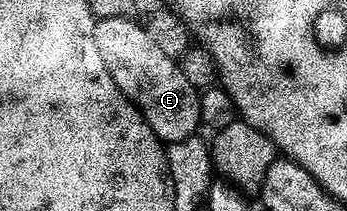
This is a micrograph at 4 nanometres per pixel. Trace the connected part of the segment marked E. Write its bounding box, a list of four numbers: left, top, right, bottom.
[93,16,202,145]

